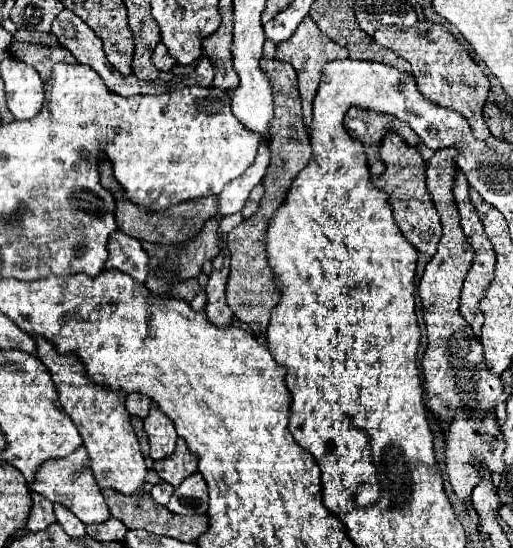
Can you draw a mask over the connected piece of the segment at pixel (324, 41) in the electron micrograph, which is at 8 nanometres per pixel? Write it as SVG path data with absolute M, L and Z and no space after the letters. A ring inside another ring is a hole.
M304 18L298 24L296 34L292 34L292 38L288 38L286 42L280 42L276 46L276 58L278 60L286 60L294 66L296 74L298 74L298 88L300 88L300 96L302 96L302 112L304 112L304 124L306 128L310 128L312 122L312 100L316 96L318 84L320 84L320 76L322 76L322 66L328 60L336 60L336 58L348 58L348 52L338 46L336 42L332 42L328 36L324 36L320 32L320 28L312 22L312 18Z

